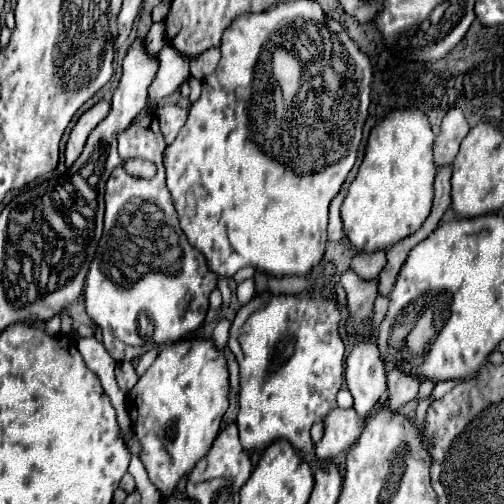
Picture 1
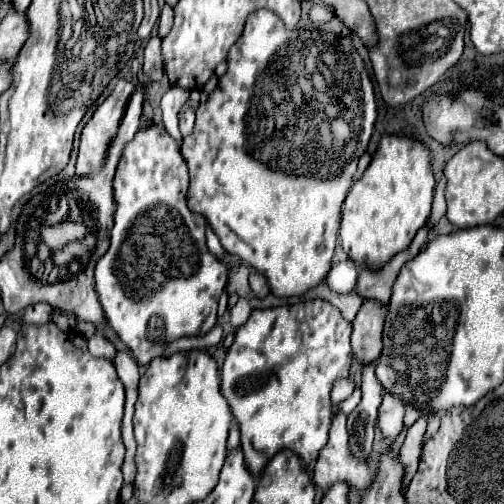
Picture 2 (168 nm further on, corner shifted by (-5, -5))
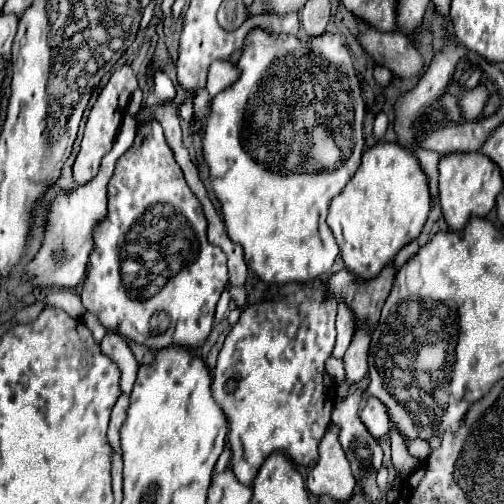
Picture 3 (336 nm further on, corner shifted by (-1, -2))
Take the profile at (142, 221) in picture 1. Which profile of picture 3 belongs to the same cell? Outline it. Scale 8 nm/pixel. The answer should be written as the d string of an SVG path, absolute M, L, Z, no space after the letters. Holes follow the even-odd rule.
M147 122L137 128L133 146L119 158L107 184L107 198L109 212L105 222L97 226L97 242L81 290L85 310L95 314L107 330L151 350L161 350L171 344L185 348L201 346L211 332L215 304L227 286L227 256L221 248L207 242L203 208L185 184L183 172L157 122Z

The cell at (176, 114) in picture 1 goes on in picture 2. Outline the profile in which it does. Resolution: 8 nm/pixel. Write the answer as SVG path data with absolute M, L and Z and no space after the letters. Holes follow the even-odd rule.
M185 107L181 113L179 113L179 127L181 127L181 133L183 137L187 137L191 131L193 131L195 123L195 111L191 107Z

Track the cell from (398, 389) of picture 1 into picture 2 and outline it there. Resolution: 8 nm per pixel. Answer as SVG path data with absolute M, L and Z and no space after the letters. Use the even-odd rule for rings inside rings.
M385 393L379 405L379 417L377 417L377 425L381 429L383 441L393 443L395 437L401 433L403 413L405 413L405 403L399 397Z

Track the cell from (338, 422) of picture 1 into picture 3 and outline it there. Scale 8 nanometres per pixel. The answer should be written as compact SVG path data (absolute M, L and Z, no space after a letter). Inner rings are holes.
M333 422L319 442L319 460L307 476L307 488L315 496L329 494L337 502L347 502L353 494L355 478L339 444L339 426Z

